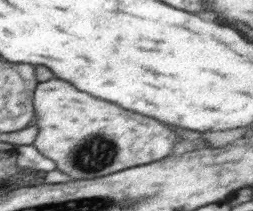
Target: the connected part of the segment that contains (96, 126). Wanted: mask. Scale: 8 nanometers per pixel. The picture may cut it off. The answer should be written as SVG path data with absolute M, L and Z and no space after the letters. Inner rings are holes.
M53 78L40 82L32 103L37 126L32 145L52 160L57 170L70 176L71 181L99 178L161 160L173 154L171 150L177 142L177 134L165 124L81 92L65 80Z

